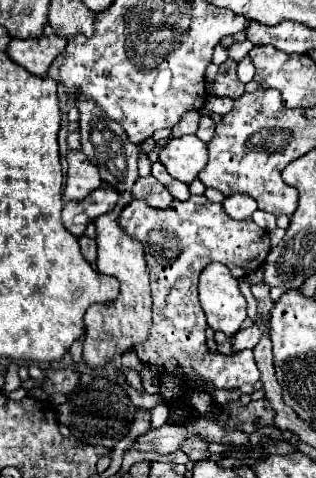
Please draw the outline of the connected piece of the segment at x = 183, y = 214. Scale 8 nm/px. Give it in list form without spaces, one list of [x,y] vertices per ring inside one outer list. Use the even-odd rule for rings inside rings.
[[[189,196],[189,200],[173,200],[169,208],[165,210],[155,210],[143,200],[133,200],[123,212],[121,212],[121,228],[139,242],[145,244],[147,248],[147,268],[151,274],[151,290],[153,290],[153,326],[149,330],[149,336],[143,344],[135,344],[135,354],[141,362],[157,366],[161,374],[171,374],[181,386],[197,382],[197,378],[211,380],[215,388],[225,388],[233,390],[239,388],[241,384],[254,384],[259,380],[259,370],[254,359],[253,351],[250,349],[232,355],[213,353],[205,344],[205,314],[199,308],[199,298],[197,298],[197,280],[201,270],[211,264],[211,262],[221,262],[227,264],[227,268],[233,272],[235,278],[243,278],[255,270],[259,270],[265,264],[265,258],[271,250],[269,244],[269,234],[259,228],[251,218],[247,220],[233,220],[225,214],[221,204],[209,202],[205,196]]]

